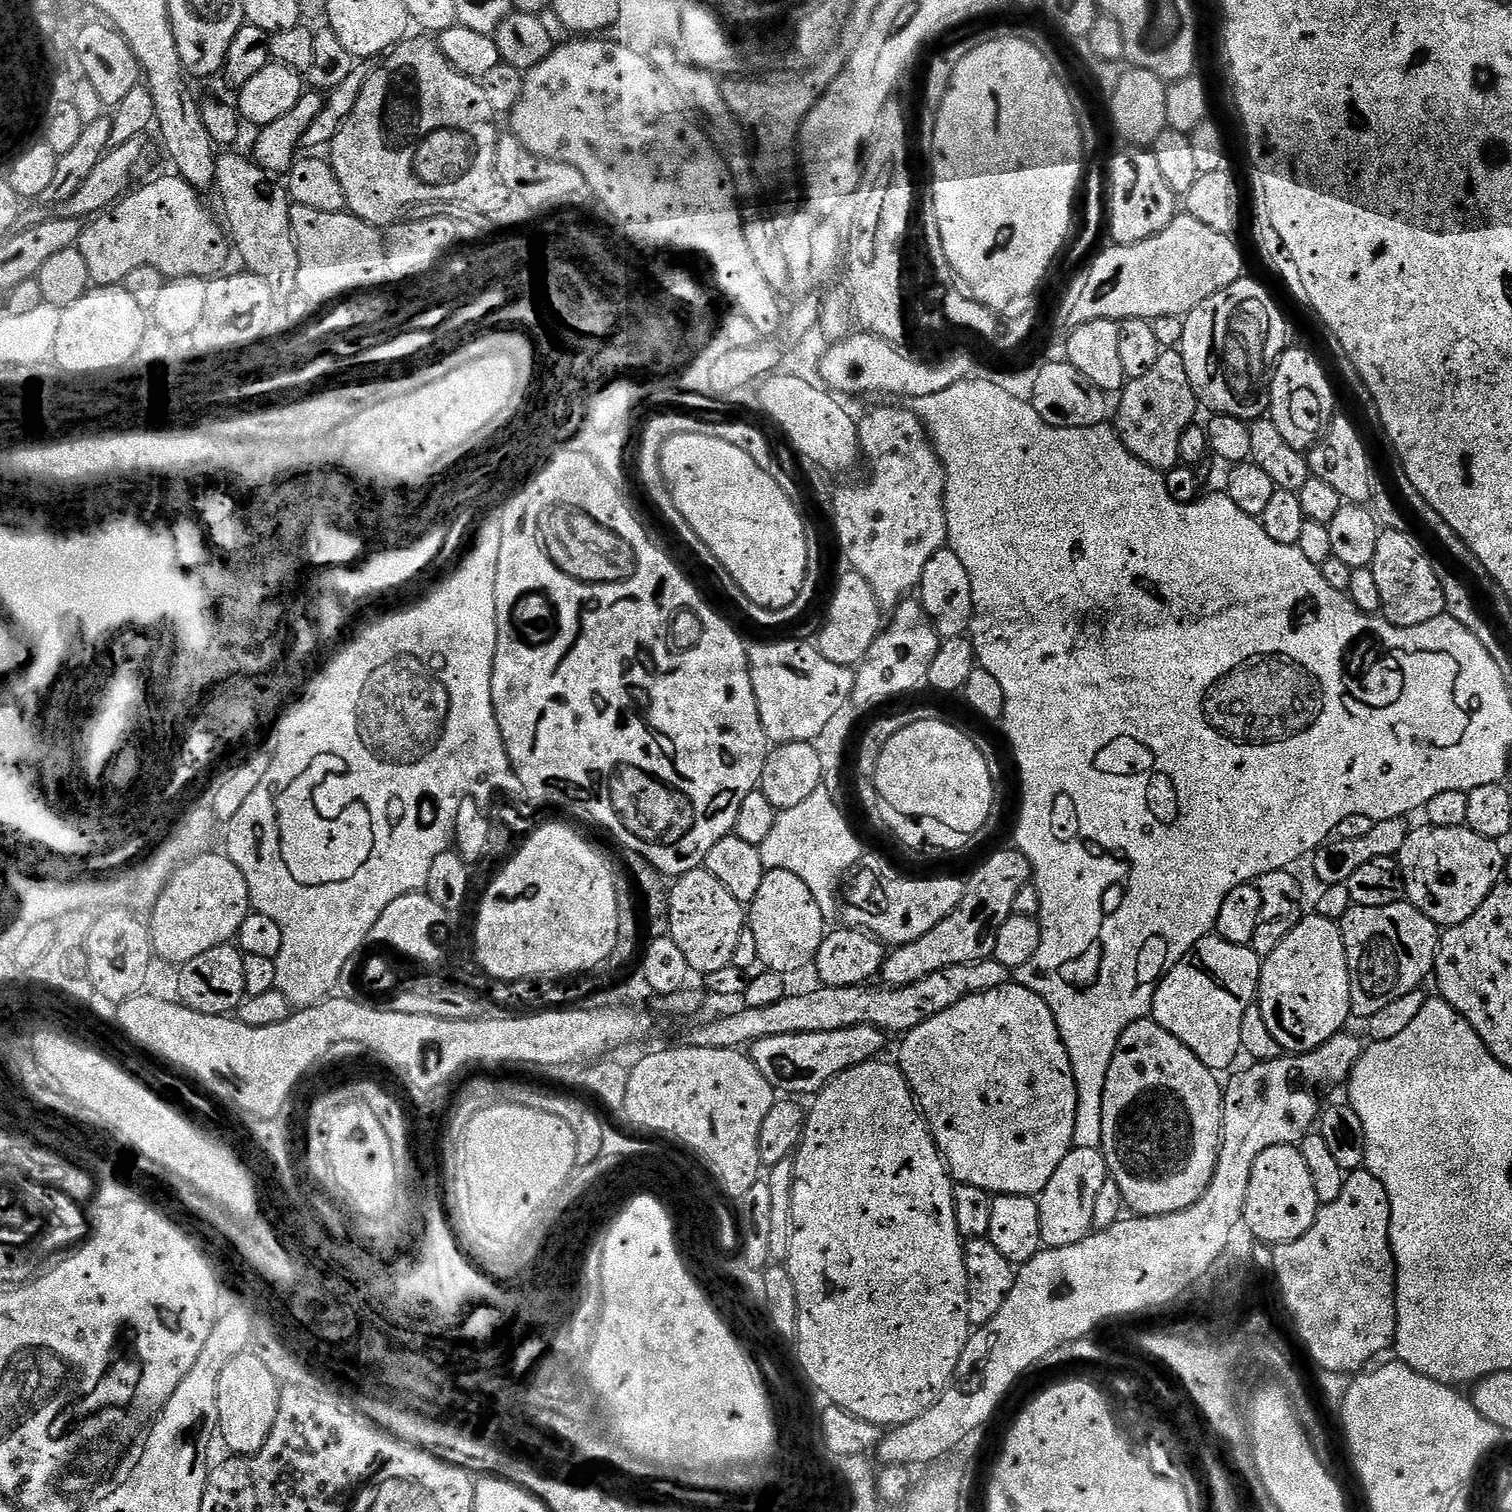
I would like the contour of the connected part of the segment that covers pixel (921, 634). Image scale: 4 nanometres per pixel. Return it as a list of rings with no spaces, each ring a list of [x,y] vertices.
[[[916,598],[900,601],[891,616],[892,621],[889,624],[887,621],[886,627],[876,637],[874,646],[870,646],[855,669],[856,681],[851,707],[876,708],[895,696],[904,696],[907,692],[914,691],[928,679],[930,662],[934,662],[934,654],[938,654],[942,643],[942,637],[937,634],[931,618]]]

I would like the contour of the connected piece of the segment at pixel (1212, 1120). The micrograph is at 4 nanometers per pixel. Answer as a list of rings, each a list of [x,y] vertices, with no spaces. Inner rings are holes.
[[[1151,1018],[1134,1022],[1122,1034],[1122,1038],[1112,1055],[1110,1070],[1106,1078],[1106,1090],[1102,1090],[1102,1142],[1100,1148],[1106,1158],[1108,1175],[1118,1184],[1124,1199],[1123,1207],[1129,1213],[1135,1214],[1137,1217],[1174,1214],[1187,1208],[1193,1208],[1198,1202],[1198,1198],[1202,1198],[1202,1194],[1206,1194],[1206,1190],[1214,1178],[1224,1126],[1224,1094],[1222,1084],[1216,1080],[1219,1080],[1217,1073],[1207,1068],[1185,1044],[1178,1042],[1178,1038],[1174,1038],[1174,1034],[1162,1030],[1162,1026],[1158,1026],[1156,1021]]]

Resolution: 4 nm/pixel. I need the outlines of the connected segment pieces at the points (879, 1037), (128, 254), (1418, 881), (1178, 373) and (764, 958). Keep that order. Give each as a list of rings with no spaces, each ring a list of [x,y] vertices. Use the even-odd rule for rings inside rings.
[[[863,1024],[846,1030],[826,1030],[825,1033],[778,1034],[777,1037],[762,1038],[750,1044],[750,1055],[754,1066],[762,1070],[762,1078],[766,1078],[777,1093],[792,1098],[811,1097],[838,1074],[877,1059],[888,1040],[881,1028]]]
[[[179,174],[172,176],[160,176],[157,180],[152,180],[149,184],[144,184],[140,189],[129,191],[127,195],[116,201],[111,208],[99,213],[91,222],[85,223],[80,233],[79,249],[82,258],[86,258],[86,270],[90,270],[90,281],[96,286],[116,286],[130,274],[130,270],[138,270],[138,266],[154,266],[154,270],[161,272],[165,278],[175,278],[177,276],[203,276],[205,278],[215,277],[217,274],[225,271],[224,263],[228,260],[228,248],[230,252],[230,240],[222,227],[221,221],[212,217],[210,209],[204,205],[201,193],[194,186],[190,186]]]
[[[1413,827],[1409,831],[1406,842],[1402,842],[1402,850],[1398,857],[1402,878],[1406,882],[1404,891],[1407,903],[1413,904],[1430,922],[1434,922],[1441,929],[1447,930],[1466,922],[1482,902],[1486,902],[1488,895],[1501,883],[1504,872],[1504,852],[1501,845],[1490,838],[1482,838],[1482,834],[1474,834],[1469,828],[1424,828]]]
[[[1179,350],[1161,351],[1158,363],[1148,371],[1143,378],[1134,378],[1125,383],[1122,391],[1119,393],[1120,405],[1114,408],[1114,427],[1120,435],[1121,442],[1142,462],[1146,462],[1151,468],[1161,470],[1172,470],[1181,463],[1180,443],[1182,434],[1186,429],[1193,427],[1198,409],[1198,401],[1194,390],[1190,386],[1190,378],[1186,375],[1186,362],[1182,362],[1182,354]]]
[[[790,870],[765,871],[758,898],[747,909],[746,924],[754,932],[759,963],[767,971],[781,974],[800,972],[807,964],[809,967],[826,935],[826,921],[810,886]]]

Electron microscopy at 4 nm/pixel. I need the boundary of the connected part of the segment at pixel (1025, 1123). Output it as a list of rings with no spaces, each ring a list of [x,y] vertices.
[[[1009,982],[998,986],[994,990],[986,990],[982,994],[967,996],[962,1002],[956,1002],[954,1006],[950,1006],[950,1010],[942,1010],[942,1014],[934,1014],[934,1018],[922,1022],[922,1026],[914,1026],[914,1030],[903,1033],[901,1040],[904,1041],[900,1044],[900,1060],[898,1059],[900,1073],[903,1074],[906,1078],[906,1082],[912,1087],[912,1095],[915,1096],[916,1103],[920,1111],[924,1114],[924,1119],[928,1121],[928,1128],[932,1132],[932,1137],[938,1146],[940,1155],[944,1157],[944,1163],[948,1165],[948,1170],[952,1174],[953,1181],[955,1181],[956,1184],[965,1184],[966,1186],[978,1186],[982,1190],[1001,1196],[1039,1197],[1040,1191],[1046,1186],[1046,1182],[1050,1182],[1050,1178],[1054,1178],[1058,1166],[1062,1166],[1066,1154],[1074,1147],[1074,1122],[1078,1118],[1078,1086],[1074,1082],[1074,1074],[1070,1066],[1070,1054],[1066,1050],[1066,1046],[1058,1034],[1058,1022],[1054,1022],[1054,1014],[1050,1014],[1050,1006],[1046,1006],[1046,1002],[1043,998],[1041,998],[1033,988],[1027,988],[1021,984]]]

